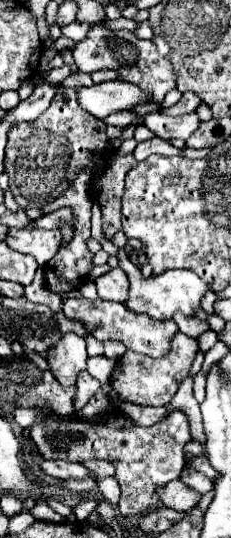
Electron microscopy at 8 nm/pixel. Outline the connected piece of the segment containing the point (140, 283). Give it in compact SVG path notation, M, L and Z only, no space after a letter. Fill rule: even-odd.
M119 248L117 258L119 258L119 266L129 274L129 282L131 282L129 300L125 306L133 312L147 314L153 320L169 320L169 318L173 318L175 312L183 312L187 318L191 318L191 316L195 316L195 308L199 308L201 298L207 292L211 292L209 282L205 282L191 270L167 270L161 276L151 276L149 280L143 280L139 268L135 264L131 264L125 248Z

